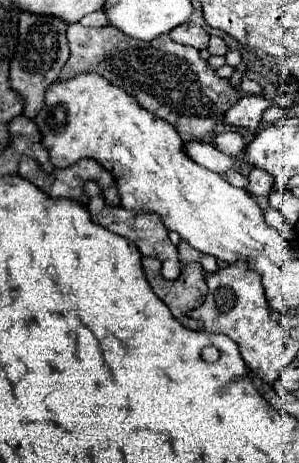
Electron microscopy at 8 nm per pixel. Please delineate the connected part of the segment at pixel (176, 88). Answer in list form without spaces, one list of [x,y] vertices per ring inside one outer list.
[[[69,24],[67,40],[71,56],[63,66],[61,80],[91,68],[133,94],[145,110],[173,124],[185,142],[203,142],[205,136],[215,132],[215,126],[225,118],[225,112],[243,96],[243,92],[237,90],[231,80],[221,78],[197,50],[173,42],[167,34],[157,36],[151,42],[141,42],[121,34],[115,26],[87,28]]]

